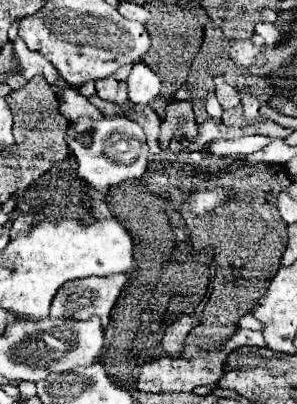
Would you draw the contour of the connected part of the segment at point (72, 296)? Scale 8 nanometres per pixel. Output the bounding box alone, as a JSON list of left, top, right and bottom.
[51,274,129,326]

